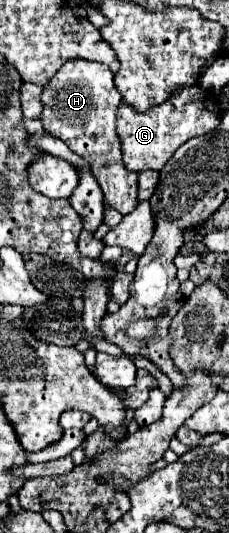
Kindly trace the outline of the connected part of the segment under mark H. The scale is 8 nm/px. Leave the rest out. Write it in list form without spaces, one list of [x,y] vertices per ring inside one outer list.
[[[68,59],[62,69],[48,81],[44,87],[44,129],[62,139],[76,155],[84,157],[100,183],[104,193],[104,203],[116,207],[122,215],[128,215],[136,209],[136,179],[138,173],[132,173],[124,167],[122,161],[122,143],[116,135],[116,117],[122,103],[122,95],[114,87],[114,73],[108,65],[86,59]]]

